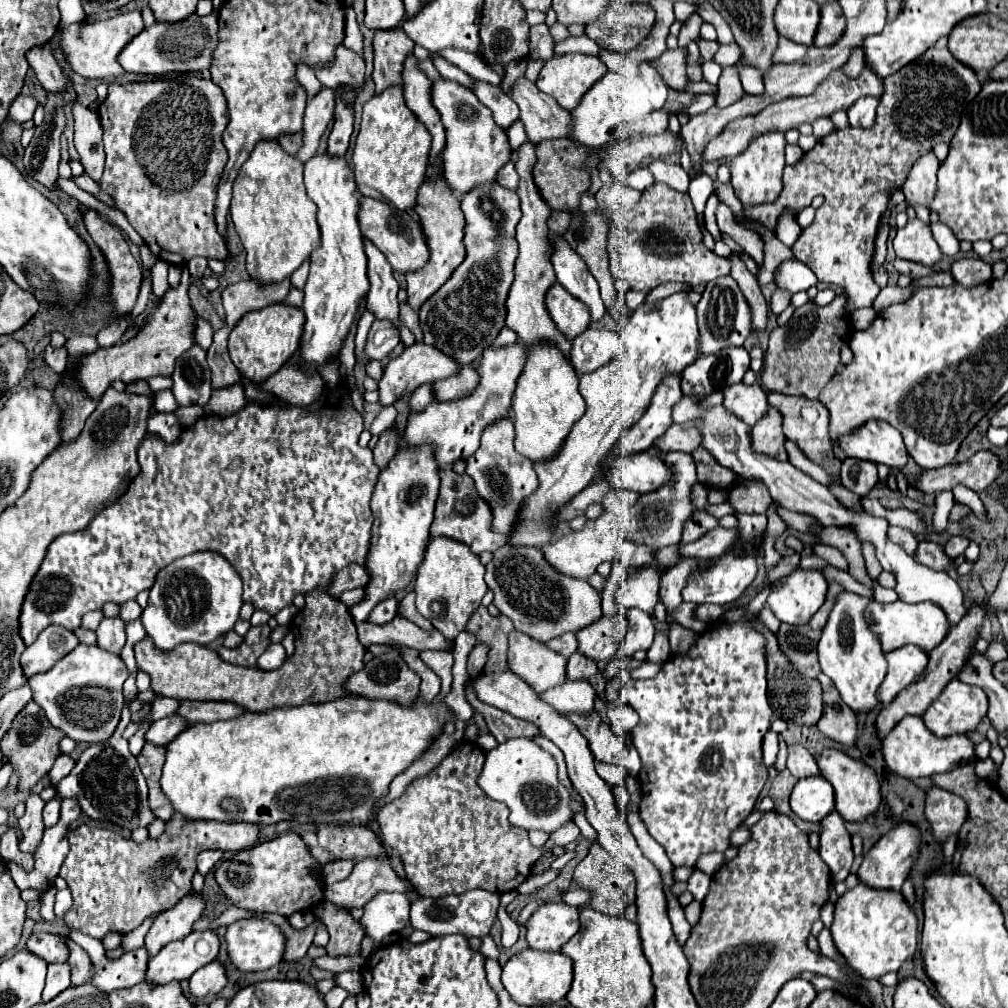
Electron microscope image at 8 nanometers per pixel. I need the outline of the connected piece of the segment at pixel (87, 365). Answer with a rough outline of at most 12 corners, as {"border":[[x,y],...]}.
{"border":[[190,273],[134,339],[84,355],[94,401],[116,379],[170,377],[194,345]]}

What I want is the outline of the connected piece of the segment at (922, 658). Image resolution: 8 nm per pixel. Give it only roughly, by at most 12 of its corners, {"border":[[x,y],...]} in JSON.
{"border":[[914,645],[886,653],[884,705],[924,673],[928,651]]}

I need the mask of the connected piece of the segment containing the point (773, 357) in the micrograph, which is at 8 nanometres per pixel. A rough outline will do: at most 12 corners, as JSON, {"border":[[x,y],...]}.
{"border":[[842,295],[770,333],[764,391],[816,399],[852,329]]}

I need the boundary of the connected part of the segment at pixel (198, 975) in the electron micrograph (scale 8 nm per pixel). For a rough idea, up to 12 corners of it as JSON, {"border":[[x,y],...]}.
{"border":[[220,961],[198,969],[190,977],[190,993],[210,999],[226,987]]}

